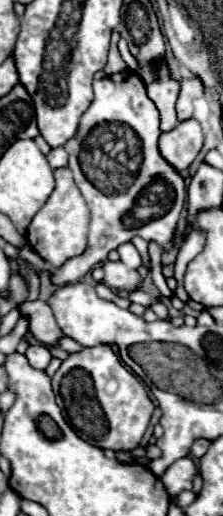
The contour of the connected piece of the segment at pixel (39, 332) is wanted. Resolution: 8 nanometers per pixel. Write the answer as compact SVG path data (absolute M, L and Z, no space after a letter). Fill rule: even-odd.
M37 299L33 303L23 303L21 313L31 317L29 329L31 329L31 335L37 341L41 341L45 345L55 345L57 339L63 335L55 317L53 317L53 313L51 313L51 307L45 301Z

